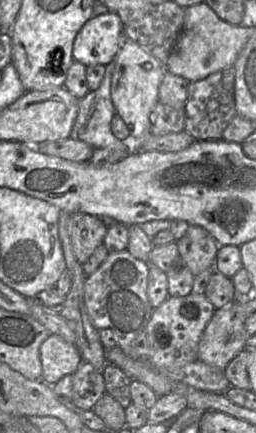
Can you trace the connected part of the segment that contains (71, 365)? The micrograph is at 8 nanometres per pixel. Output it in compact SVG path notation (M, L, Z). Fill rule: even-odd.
M50 335L40 346L43 382L55 384L62 377L74 374L83 363L76 344L65 341L58 335Z

